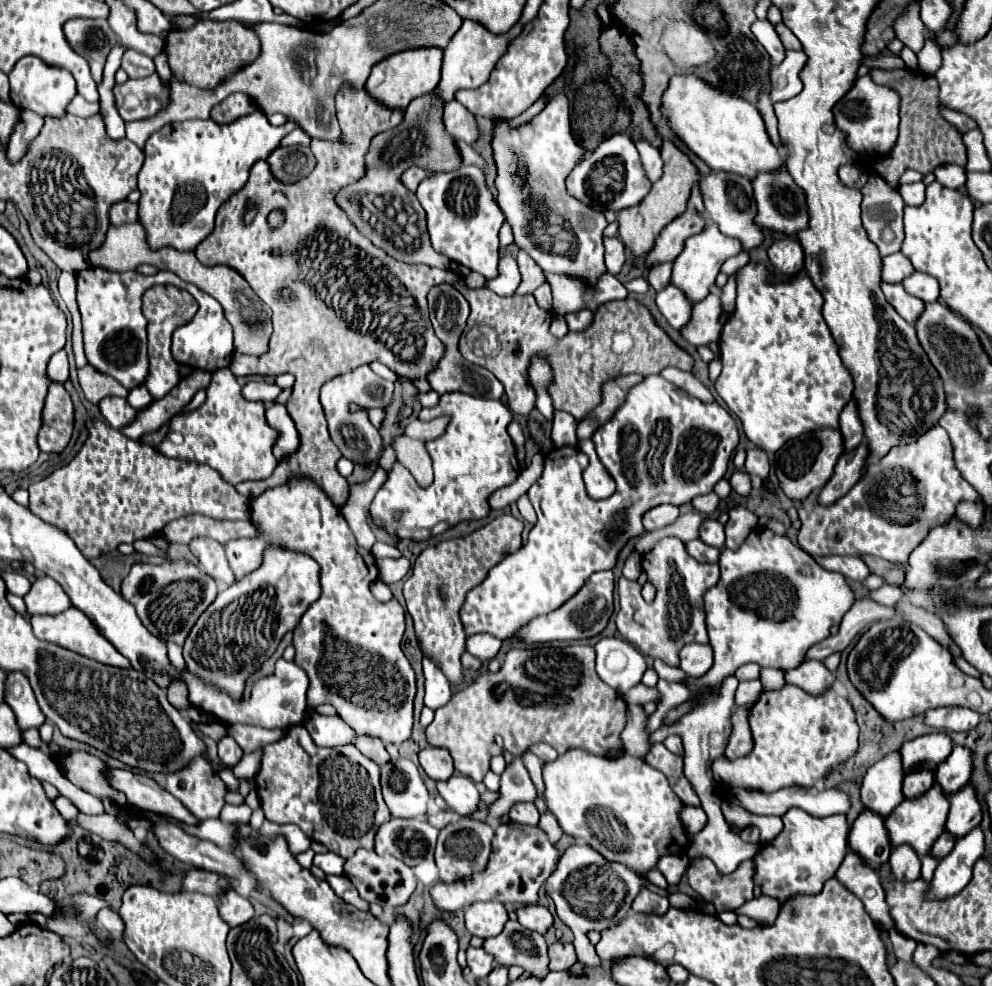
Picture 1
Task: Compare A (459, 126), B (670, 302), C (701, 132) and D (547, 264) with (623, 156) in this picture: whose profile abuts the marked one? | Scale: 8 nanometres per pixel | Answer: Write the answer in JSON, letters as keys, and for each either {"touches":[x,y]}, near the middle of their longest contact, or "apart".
{"A":"apart","B":"apart","C":"apart","D":{"touches":[573,195]}}

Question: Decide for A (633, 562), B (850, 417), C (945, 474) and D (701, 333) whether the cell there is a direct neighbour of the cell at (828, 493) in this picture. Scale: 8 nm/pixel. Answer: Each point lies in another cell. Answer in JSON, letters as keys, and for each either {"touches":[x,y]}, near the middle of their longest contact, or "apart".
{"A":"apart","B":{"touches":[855,447]},"C":{"touches":[846,492]},"D":"apart"}

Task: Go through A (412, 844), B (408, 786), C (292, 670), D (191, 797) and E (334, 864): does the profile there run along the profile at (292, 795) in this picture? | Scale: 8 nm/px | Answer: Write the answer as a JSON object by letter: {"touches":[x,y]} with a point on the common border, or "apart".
{"A":{"touches":[377,831]},"B":{"touches":[382,794]},"C":{"touches":[293,724]},"D":"apart","E":{"touches":[337,854]}}

